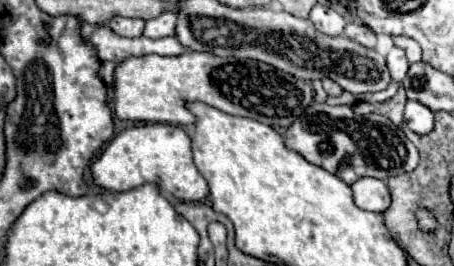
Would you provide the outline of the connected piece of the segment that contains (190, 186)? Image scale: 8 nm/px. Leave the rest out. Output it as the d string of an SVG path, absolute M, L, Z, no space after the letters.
M143 124L123 130L95 160L91 172L95 184L109 192L127 192L143 184L157 184L163 194L171 194L183 202L201 202L209 196L207 180L199 174L191 156L191 138L181 126L173 124Z

